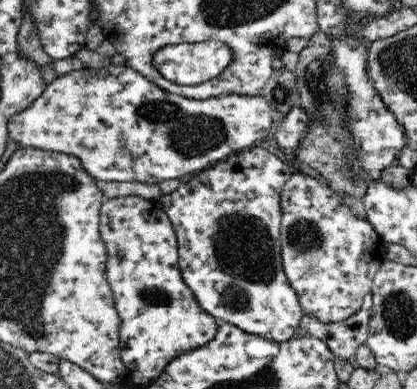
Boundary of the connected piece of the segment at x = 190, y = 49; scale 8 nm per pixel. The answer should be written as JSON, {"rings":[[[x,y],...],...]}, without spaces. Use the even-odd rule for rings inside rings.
{"rings":[[[224,41],[180,42],[167,44],[152,55],[155,72],[170,83],[194,86],[217,77],[233,61],[233,51]]]}

